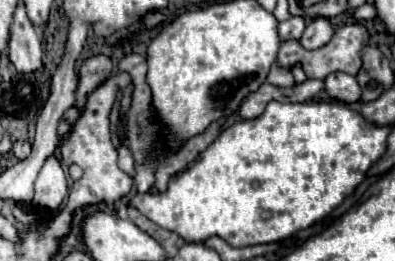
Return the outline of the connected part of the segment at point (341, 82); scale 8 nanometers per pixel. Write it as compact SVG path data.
M333 72L323 82L325 82L327 94L339 102L351 104L351 102L357 102L361 96L361 88L357 80L345 72Z

